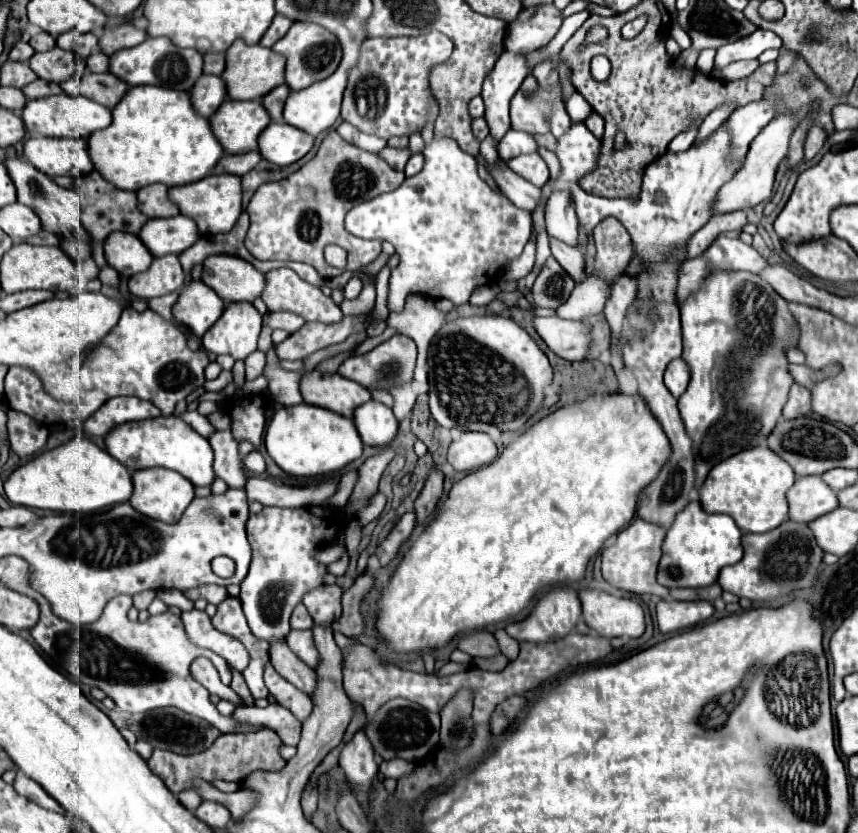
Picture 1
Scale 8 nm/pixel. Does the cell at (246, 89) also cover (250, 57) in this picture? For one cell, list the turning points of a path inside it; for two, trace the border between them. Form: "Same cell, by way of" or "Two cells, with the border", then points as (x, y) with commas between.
Same cell, by way of (248, 81)

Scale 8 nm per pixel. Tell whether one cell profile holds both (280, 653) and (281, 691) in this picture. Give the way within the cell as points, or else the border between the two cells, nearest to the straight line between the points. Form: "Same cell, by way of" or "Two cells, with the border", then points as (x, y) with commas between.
Two cells, with the border (270, 659), (274, 669), (286, 681), (289, 681), (294, 687), (301, 689), (312, 698)

